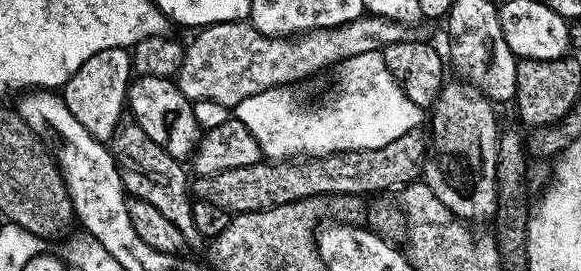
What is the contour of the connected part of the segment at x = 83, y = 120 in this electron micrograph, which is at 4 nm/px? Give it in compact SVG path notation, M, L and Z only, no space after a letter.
M116 47L95 53L95 57L88 59L65 82L63 96L67 109L94 138L109 141L118 130L122 122L121 110L126 110L127 107L127 92L131 86L129 75L131 76L130 52L124 47Z

